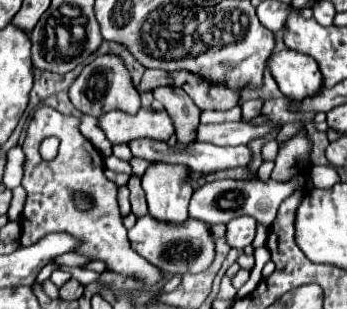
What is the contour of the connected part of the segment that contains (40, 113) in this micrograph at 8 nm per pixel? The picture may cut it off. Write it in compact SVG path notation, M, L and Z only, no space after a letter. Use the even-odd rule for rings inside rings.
M39 107L27 127L27 137L23 141L23 151L27 155L23 189L27 191L27 201L21 215L21 245L33 245L45 237L45 233L73 233L83 241L79 249L81 255L105 261L111 271L131 275L139 281L155 285L161 279L161 271L131 249L127 241L127 229L121 223L117 205L117 185L103 175L103 157L91 145L91 141L81 135L79 123L79 117L63 115L51 107ZM45 137L57 137L61 141L59 153L53 161L43 161L39 155L39 145ZM73 193L89 195L93 207L87 211L79 209L73 203Z

